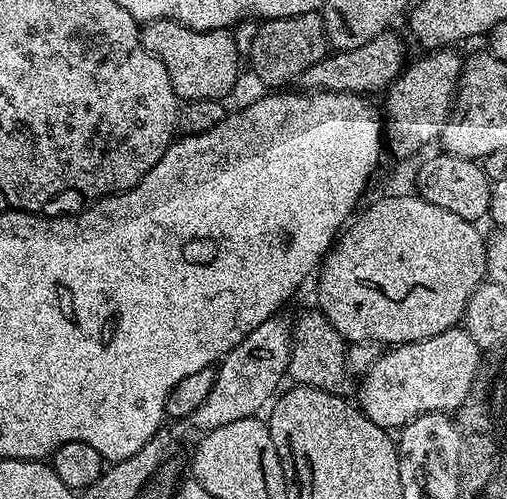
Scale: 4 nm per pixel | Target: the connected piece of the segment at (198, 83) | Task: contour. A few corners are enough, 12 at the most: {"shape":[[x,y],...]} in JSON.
{"shape":[[174,19],[141,27],[178,100],[220,99],[237,83],[228,30]]}

